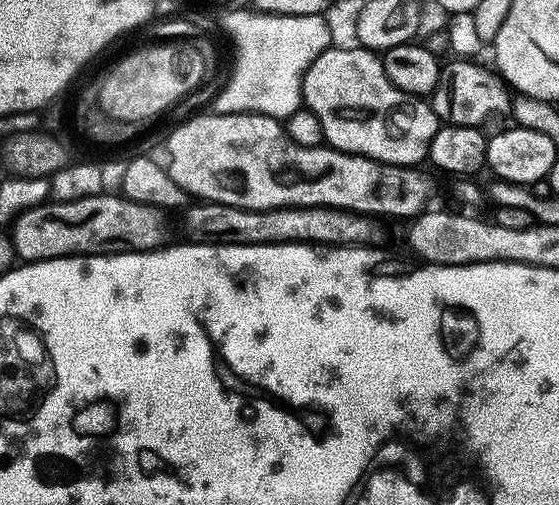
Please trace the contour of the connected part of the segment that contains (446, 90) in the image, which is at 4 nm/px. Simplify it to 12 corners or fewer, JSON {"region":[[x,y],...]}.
{"region":[[441,64],[428,99],[443,124],[481,128],[511,110],[497,70]]}

